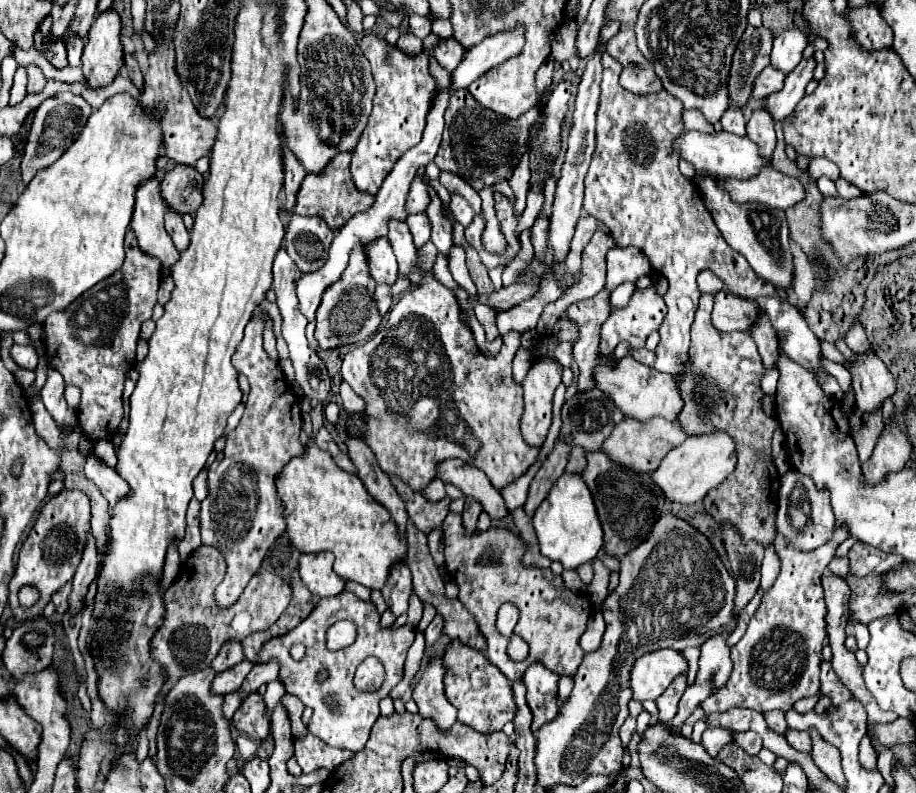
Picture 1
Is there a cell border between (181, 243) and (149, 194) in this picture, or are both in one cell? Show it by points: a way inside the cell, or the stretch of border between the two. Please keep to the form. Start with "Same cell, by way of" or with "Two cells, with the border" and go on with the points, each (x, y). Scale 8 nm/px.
Two cells, with the border (168, 209), (165, 214), (165, 228), (168, 232), (168, 235), (170, 235), (170, 237), (172, 238), (172, 241), (174, 242), (176, 249), (180, 252)

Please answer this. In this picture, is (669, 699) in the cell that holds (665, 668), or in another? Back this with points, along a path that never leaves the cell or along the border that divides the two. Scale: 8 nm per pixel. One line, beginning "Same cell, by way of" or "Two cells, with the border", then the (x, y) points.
Two cells, with the border (656, 700), (666, 691), (670, 683), (678, 675), (688, 672)

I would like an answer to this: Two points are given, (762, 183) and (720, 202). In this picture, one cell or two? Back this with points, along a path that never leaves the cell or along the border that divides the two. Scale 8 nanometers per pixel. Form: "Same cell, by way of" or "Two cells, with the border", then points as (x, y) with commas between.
Two cells, with the border (721, 183), (723, 190), (726, 190), (729, 193), (730, 199), (736, 203), (761, 203), (768, 205), (768, 207), (777, 207), (785, 210)

